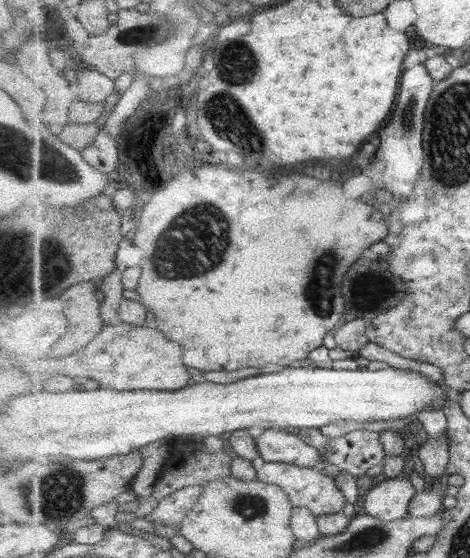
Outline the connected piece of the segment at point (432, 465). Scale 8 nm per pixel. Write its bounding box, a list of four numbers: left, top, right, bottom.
[418,435,451,482]

